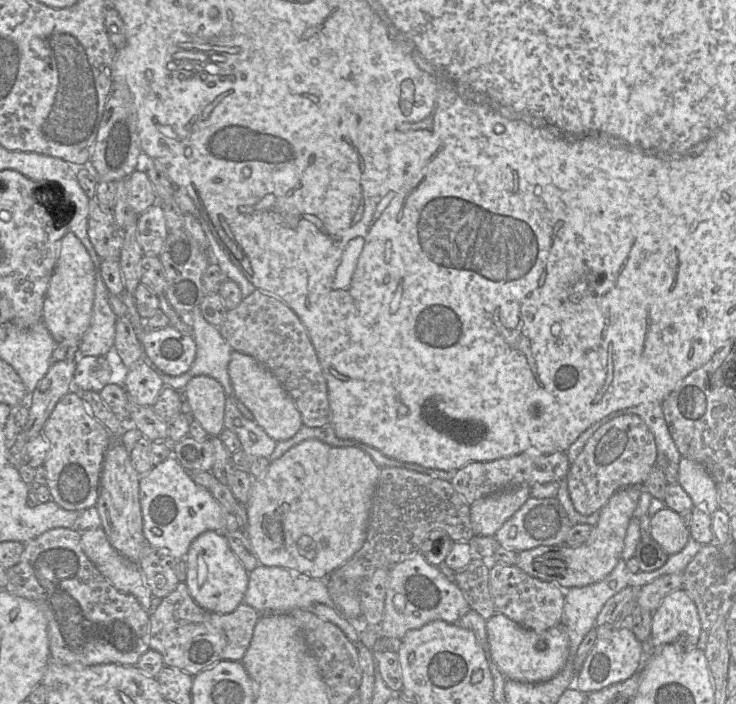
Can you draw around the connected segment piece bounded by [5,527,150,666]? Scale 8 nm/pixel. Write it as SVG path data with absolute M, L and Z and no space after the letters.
M54 528L25 544L20 561L7 569L8 592L34 602L43 612L51 660L71 665L121 664L135 666L150 649L150 612L131 594L119 591L96 568L81 547L81 534L71 528Z

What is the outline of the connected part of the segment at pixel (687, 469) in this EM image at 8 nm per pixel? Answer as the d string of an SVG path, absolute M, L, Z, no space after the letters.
M682 456L678 464L678 483L688 493L695 507L710 515L719 508L716 484L704 465Z

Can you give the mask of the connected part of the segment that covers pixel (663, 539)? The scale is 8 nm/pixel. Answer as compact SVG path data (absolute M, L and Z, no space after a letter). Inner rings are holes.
M666 506L651 517L651 535L668 555L681 551L690 537L680 514Z

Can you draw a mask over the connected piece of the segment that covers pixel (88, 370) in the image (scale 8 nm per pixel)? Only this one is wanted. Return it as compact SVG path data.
M79 356L71 391L99 392L110 383L111 372L105 356Z

